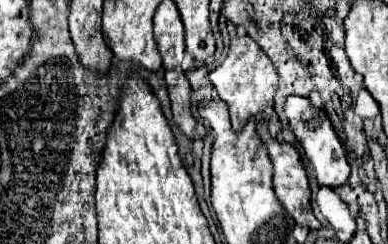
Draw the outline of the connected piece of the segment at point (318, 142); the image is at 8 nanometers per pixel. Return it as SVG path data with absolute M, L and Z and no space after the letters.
M288 96L284 112L286 112L288 120L290 120L292 132L296 134L298 142L304 148L304 154L308 156L308 160L312 162L312 166L316 170L318 184L328 186L328 188L342 186L350 176L350 164L346 160L346 150L342 146L340 138L336 136L326 112L320 110L320 108L314 108L312 102L308 98L304 98L304 96Z

